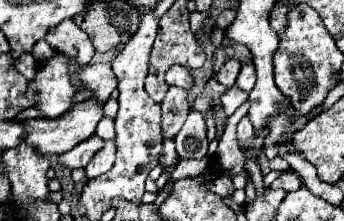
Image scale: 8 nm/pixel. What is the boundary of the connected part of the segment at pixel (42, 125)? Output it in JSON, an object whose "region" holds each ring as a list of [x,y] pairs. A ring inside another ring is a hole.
{"region":[[[90,98],[70,108],[70,112],[58,120],[26,120],[24,142],[36,146],[36,150],[44,156],[64,154],[82,140],[94,136],[96,126],[104,116],[102,106],[104,104]]]}

